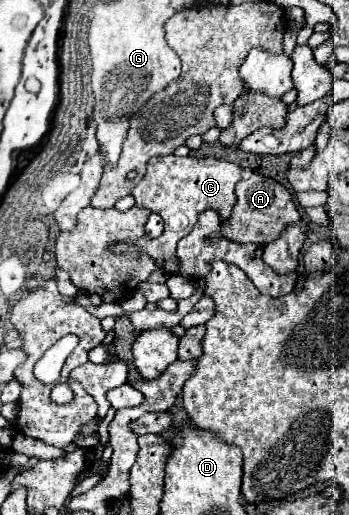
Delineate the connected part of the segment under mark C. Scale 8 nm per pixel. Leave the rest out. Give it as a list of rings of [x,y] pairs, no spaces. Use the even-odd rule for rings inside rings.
[[[164,156],[154,158],[148,164],[144,180],[134,188],[132,196],[136,198],[138,206],[144,206],[152,212],[158,212],[164,218],[164,230],[158,238],[142,236],[137,241],[116,242],[112,250],[116,254],[128,254],[129,250],[136,249],[140,254],[148,254],[160,270],[166,274],[180,274],[180,258],[176,256],[178,240],[190,232],[190,226],[198,220],[202,210],[216,210],[224,222],[230,220],[230,212],[236,204],[234,186],[242,180],[242,166],[218,160],[218,158],[180,158],[180,156]]]

